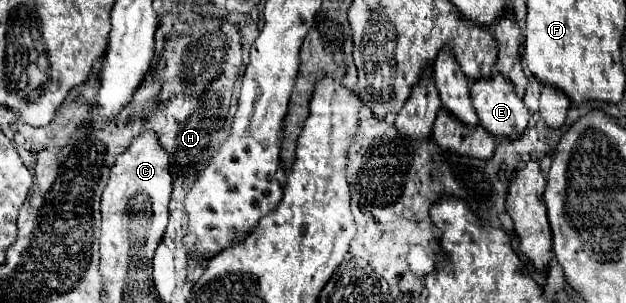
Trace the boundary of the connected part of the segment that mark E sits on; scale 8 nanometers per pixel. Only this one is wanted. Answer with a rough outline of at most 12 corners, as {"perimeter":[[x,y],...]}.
{"perimeter":[[500,73],[472,85],[492,137],[518,139],[528,111]]}

